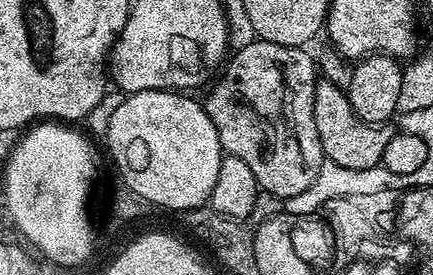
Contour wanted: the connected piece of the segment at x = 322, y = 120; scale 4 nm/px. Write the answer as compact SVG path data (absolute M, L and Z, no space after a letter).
M324 78L317 79L316 89L314 90L314 126L318 126L318 138L322 142L322 150L327 163L346 166L346 170L366 170L367 168L377 167L383 161L386 146L390 143L390 138L394 134L391 123L371 124L362 118L358 118L358 114L354 114L354 106L350 106L347 91L341 85L339 88L338 85L331 84Z

